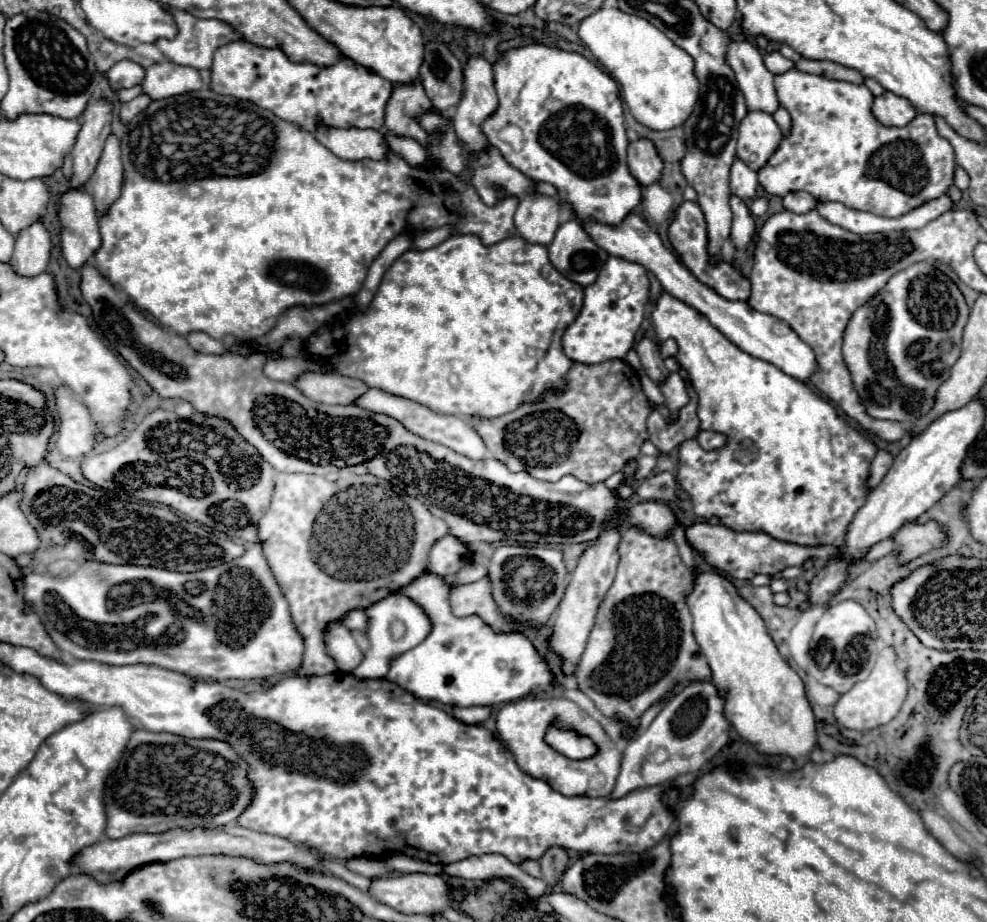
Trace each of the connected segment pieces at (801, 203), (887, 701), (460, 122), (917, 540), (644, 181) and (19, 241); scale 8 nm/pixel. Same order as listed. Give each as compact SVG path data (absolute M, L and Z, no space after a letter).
M792 191L784 197L784 209L792 213L808 213L808 209L816 207L816 199L806 191Z
M884 649L880 655L884 655L884 663L874 665L868 679L858 681L848 693L840 695L838 703L834 705L834 717L836 717L838 725L842 725L846 729L854 729L854 731L868 731L868 729L886 725L900 711L900 705L902 705L902 701L906 697L906 689L908 689L904 671L900 671L896 667L896 655L892 649Z
M472 53L472 55L468 55L468 61L464 65L462 75L464 75L464 91L462 91L462 99L456 107L456 115L452 117L452 125L454 125L454 131L456 131L458 139L462 141L464 149L470 151L470 153L478 153L478 151L488 147L488 139L482 135L480 125L496 109L496 91L494 91L494 81L492 81L492 65L482 55Z
M928 521L924 525L920 523L908 523L902 525L900 531L894 535L900 551L900 563L906 563L918 555L924 555L932 547L944 545L944 533L940 531L936 521Z
M640 137L628 145L628 167L640 185L650 185L660 179L662 161L650 139Z
M38 219L16 235L16 247L10 265L24 277L40 275L46 271L46 265L50 261L50 249L50 233L44 227L42 219Z

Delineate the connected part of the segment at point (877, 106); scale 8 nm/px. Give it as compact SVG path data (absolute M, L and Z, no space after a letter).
M884 91L884 95L874 99L872 113L886 127L906 127L916 117L916 107L908 99Z

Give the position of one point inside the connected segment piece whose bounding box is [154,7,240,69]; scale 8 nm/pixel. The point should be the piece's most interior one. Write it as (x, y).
(197, 39)

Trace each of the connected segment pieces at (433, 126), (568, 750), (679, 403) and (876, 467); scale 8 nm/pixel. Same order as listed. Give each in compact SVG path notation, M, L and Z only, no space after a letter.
M432 111L432 113L426 113L426 115L420 119L420 123L424 125L424 129L428 129L428 131L436 131L436 129L440 129L440 127L446 125L446 119L442 117L442 113Z
M550 727L546 733L546 741L562 755L570 759L584 759L592 757L596 753L596 745L588 737L580 737L572 731L562 731L556 727Z
M670 373L658 387L660 387L662 395L666 397L666 407L670 409L672 419L676 419L678 409L688 403L688 393L686 393L686 385L684 385L682 377L678 373Z
M886 451L876 453L876 457L874 457L872 465L870 465L870 475L866 479L866 487L868 489L874 489L882 481L882 477L888 473L892 461L894 461L894 457L890 453L886 453Z

